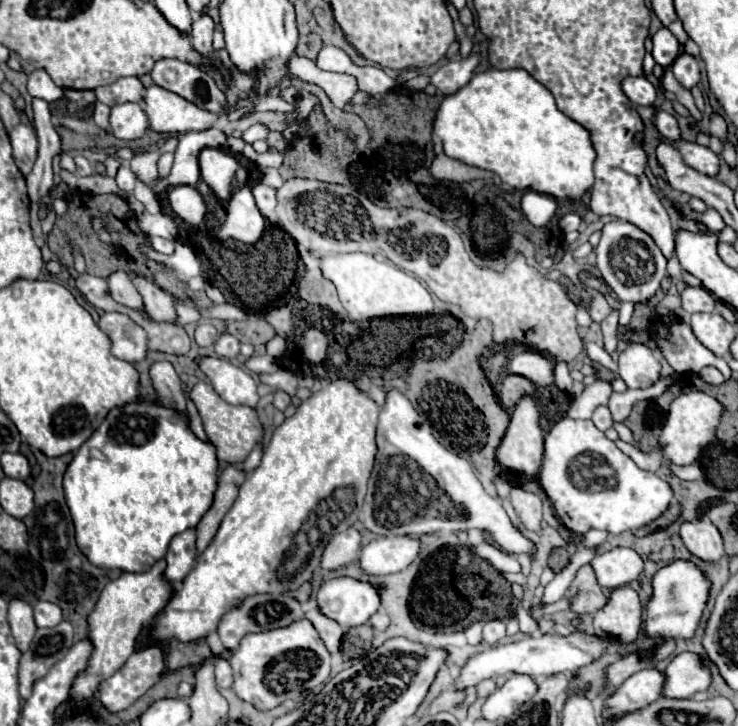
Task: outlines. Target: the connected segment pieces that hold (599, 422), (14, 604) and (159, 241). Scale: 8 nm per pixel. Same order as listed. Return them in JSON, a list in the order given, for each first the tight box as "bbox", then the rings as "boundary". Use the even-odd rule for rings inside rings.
[{"bbox":[593,406,613,432],"boundary":[[[599,406],[599,408],[593,412],[593,424],[595,424],[601,432],[605,432],[607,428],[613,426],[613,418],[611,418],[611,412],[609,412],[607,406]]]},{"bbox":[9,598,35,652],"boundary":[[[13,598],[9,602],[9,626],[11,626],[11,632],[13,632],[13,638],[15,638],[15,644],[21,652],[25,652],[31,644],[31,638],[35,636],[35,620],[33,620],[33,610],[27,602],[19,600],[19,598]]]},{"bbox":[149,236,173,254],"boundary":[[[151,236],[149,238],[153,250],[161,252],[161,254],[171,254],[173,252],[173,242],[171,240],[165,240],[165,238],[159,238],[159,236]]]}]

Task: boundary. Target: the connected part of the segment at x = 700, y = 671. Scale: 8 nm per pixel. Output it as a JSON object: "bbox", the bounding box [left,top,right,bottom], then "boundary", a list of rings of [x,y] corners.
{"bbox":[663,652,711,700],"boundary":[[[683,652],[675,656],[667,664],[663,674],[665,674],[665,682],[663,682],[665,698],[685,700],[691,698],[695,692],[707,690],[711,684],[709,670],[701,664],[699,656],[691,652]]]}

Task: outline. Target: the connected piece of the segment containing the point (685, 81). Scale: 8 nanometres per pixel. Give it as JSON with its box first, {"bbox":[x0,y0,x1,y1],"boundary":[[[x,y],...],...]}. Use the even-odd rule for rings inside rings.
{"bbox":[671,52,699,88],"boundary":[[[683,52],[671,66],[673,76],[685,86],[693,88],[699,82],[699,60],[687,52]]]}

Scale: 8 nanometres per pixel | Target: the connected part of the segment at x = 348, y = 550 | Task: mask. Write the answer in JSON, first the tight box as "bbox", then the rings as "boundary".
{"bbox":[321,528,361,570],"boundary":[[[347,528],[345,532],[335,534],[323,550],[321,568],[337,570],[343,564],[349,564],[349,562],[357,560],[359,548],[361,548],[359,542],[361,542],[361,534],[355,528]]]}

